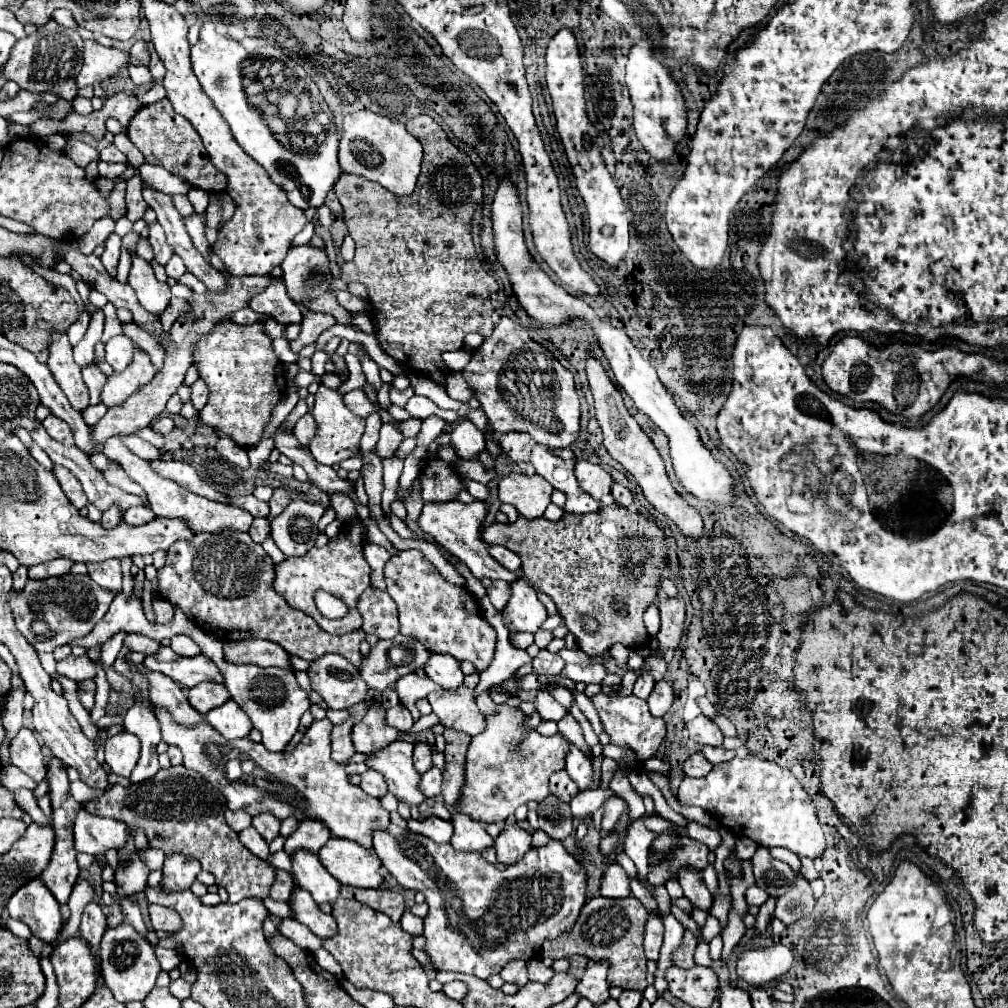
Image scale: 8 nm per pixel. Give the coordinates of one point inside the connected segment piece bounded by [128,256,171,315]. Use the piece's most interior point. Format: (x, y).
(154, 296)

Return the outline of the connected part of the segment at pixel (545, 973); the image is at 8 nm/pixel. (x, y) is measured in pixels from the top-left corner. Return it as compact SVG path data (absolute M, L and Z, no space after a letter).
M528 958L528 960L526 960L526 966L528 966L528 978L530 978L530 980L548 982L548 980L554 976L552 968L546 968L546 966L542 964L542 960L538 960L538 958Z

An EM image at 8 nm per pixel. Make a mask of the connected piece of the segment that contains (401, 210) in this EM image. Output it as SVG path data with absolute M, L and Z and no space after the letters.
M416 116L412 118L410 122L406 122L406 130L420 140L422 148L424 148L424 160L422 160L422 172L418 176L418 184L416 184L416 190L406 197L397 197L388 190L384 190L380 184L374 184L362 176L354 176L354 174L346 174L342 172L336 186L334 186L334 192L340 202L342 202L342 208L344 208L344 220L346 220L346 226L348 226L348 232L350 236L354 238L356 242L356 256L352 262L344 262L342 266L342 280L344 282L362 282L366 284L368 288L368 296L370 296L370 302L372 302L372 312L378 320L378 336L376 336L379 346L384 348L394 360L402 363L403 366L409 368L410 371L424 372L430 380L438 382L438 384L444 384L446 382L446 374L448 374L448 368L442 364L442 358L440 354L444 350L460 350L462 348L462 342L464 342L464 336L468 332L480 332L480 334L492 334L494 330L494 322L492 322L492 314L494 314L494 306L492 306L492 294L498 292L498 282L484 270L478 254L476 254L476 246L474 246L474 240L472 240L472 216L478 208L482 208L482 176L478 172L478 168L474 166L474 162L470 160L468 154L464 154L462 150L456 148L456 144L446 136L446 132L442 130L442 126L438 122L434 122L430 116Z

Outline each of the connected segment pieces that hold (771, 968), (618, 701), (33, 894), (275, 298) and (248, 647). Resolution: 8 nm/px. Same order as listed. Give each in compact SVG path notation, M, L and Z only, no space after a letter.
M774 944L768 948L744 950L738 958L736 972L750 986L764 988L784 976L792 968L792 962L792 950L784 944Z
M600 692L594 698L594 706L596 706L598 716L602 720L604 732L610 736L610 742L612 744L626 744L626 746L634 748L634 752L636 752L640 762L650 758L656 752L656 748L660 746L660 742L664 740L664 736L666 736L664 720L662 718L654 718L652 714L648 714L646 700L640 700L634 694L622 696L622 698L614 698L614 700L610 700L610 698L602 700L602 692Z
M34 878L34 882L28 882L22 890L16 890L6 908L12 918L22 920L32 934L44 942L52 942L62 928L58 902L40 878Z
M270 276L270 286L262 294L256 294L256 298L250 298L250 308L258 314L270 314L282 324L302 320L302 310L288 298L282 276Z
M260 638L242 640L242 642L226 642L224 644L224 656L230 662L242 662L242 664L258 664L258 666L276 666L276 668L288 668L294 670L290 662L290 654L282 650L276 642L266 642Z

